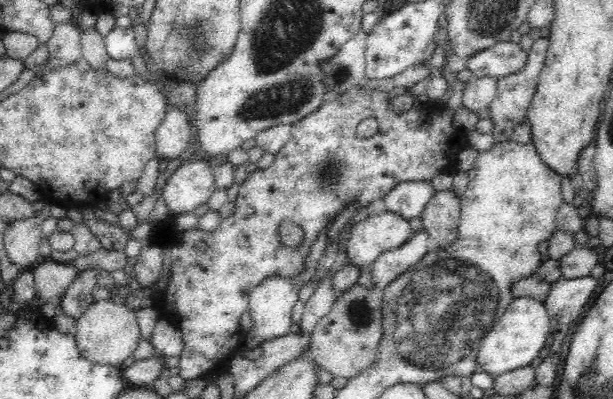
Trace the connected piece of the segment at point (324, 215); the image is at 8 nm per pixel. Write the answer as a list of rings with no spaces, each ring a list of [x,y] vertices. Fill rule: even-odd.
[[[364,81],[353,89],[350,89],[348,92],[328,97],[319,106],[317,111],[313,111],[313,113],[306,115],[303,119],[300,119],[294,124],[293,129],[290,131],[290,137],[287,140],[287,143],[285,143],[277,153],[274,153],[275,160],[269,167],[265,169],[258,168],[249,173],[247,179],[243,181],[243,185],[239,185],[235,200],[235,212],[230,217],[227,217],[227,219],[222,219],[219,227],[217,227],[215,231],[206,233],[201,229],[193,228],[189,229],[189,231],[185,231],[183,234],[175,233],[166,238],[166,240],[172,244],[172,279],[167,289],[161,291],[162,295],[159,297],[159,303],[157,303],[154,308],[158,311],[159,317],[169,319],[177,325],[183,334],[184,347],[183,352],[179,356],[179,376],[185,380],[191,380],[209,375],[219,362],[230,359],[236,352],[241,351],[242,331],[239,330],[238,322],[239,319],[241,319],[241,315],[243,315],[245,311],[248,311],[247,307],[251,291],[263,283],[265,279],[271,278],[271,275],[278,275],[279,278],[295,278],[295,275],[301,274],[305,269],[305,263],[307,263],[307,257],[311,251],[311,246],[314,244],[321,231],[326,230],[332,224],[336,216],[341,214],[341,211],[345,211],[345,208],[348,205],[357,203],[360,207],[373,206],[377,208],[383,197],[385,197],[397,183],[431,182],[431,179],[436,175],[439,175],[439,173],[454,171],[458,153],[466,147],[466,145],[461,144],[458,139],[461,130],[453,125],[453,111],[445,106],[438,107],[429,113],[429,119],[427,119],[425,109],[421,111],[421,108],[417,110],[409,108],[406,112],[397,114],[397,112],[391,110],[391,104],[389,104],[393,95],[394,93],[385,90],[373,90],[373,88],[365,86]],[[369,117],[373,117],[373,119],[377,120],[378,132],[367,138],[357,137],[355,134],[357,125],[364,119],[369,119]],[[283,220],[291,220],[292,223],[297,223],[303,229],[304,239],[299,248],[287,248],[287,246],[281,244],[281,240],[279,240],[279,227],[281,227]],[[199,243],[205,243],[205,249],[199,249]]]

